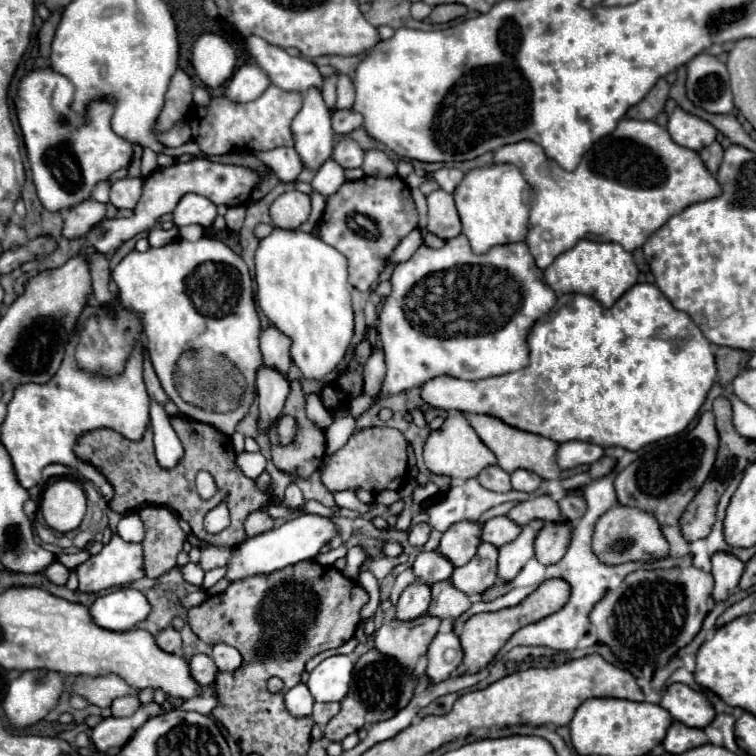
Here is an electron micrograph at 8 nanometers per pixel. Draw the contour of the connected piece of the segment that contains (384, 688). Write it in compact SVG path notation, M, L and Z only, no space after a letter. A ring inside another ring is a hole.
M376 648L368 650L366 654L362 654L358 658L358 662L354 666L354 672L352 672L350 690L348 690L348 694L340 702L338 716L334 716L326 724L324 738L328 742L340 742L348 734L358 732L366 724L382 722L382 720L388 720L388 718L396 716L410 702L410 698L414 694L414 688L416 688L416 678L412 676L410 670L404 670L398 664L398 660L378 652Z

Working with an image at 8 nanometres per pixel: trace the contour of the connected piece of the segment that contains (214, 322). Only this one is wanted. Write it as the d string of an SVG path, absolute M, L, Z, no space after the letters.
M203 236L196 242L178 238L162 248L150 248L146 252L138 252L138 250L128 252L118 262L118 266L112 270L112 278L118 284L122 304L126 308L142 314L146 348L148 348L150 362L154 364L156 372L174 372L174 366L176 366L176 360L180 358L180 354L186 350L192 350L192 348L208 348L216 354L226 356L230 362L234 362L238 366L238 370L244 374L244 378L248 382L246 400L234 412L226 412L226 414L210 412L210 422L240 422L252 406L256 372L262 366L262 352L258 348L260 318L258 318L256 304L254 304L252 276L250 276L246 262L242 260L242 256L238 256L222 240L214 240L210 236Z

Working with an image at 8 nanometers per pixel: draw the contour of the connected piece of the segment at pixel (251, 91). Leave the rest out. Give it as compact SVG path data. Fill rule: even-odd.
M244 64L230 78L224 96L232 102L250 102L252 98L258 98L268 86L268 76L264 70L260 70L260 66Z

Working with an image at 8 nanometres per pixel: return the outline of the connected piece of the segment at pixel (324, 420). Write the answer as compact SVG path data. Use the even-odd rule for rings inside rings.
M310 394L310 396L306 398L306 416L308 416L312 422L316 422L322 430L326 430L326 428L332 424L332 416L330 416L330 412L322 406L318 394Z

